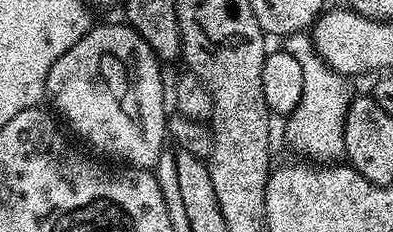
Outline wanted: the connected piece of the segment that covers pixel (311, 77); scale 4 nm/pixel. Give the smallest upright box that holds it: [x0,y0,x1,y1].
[284,36,354,164]

